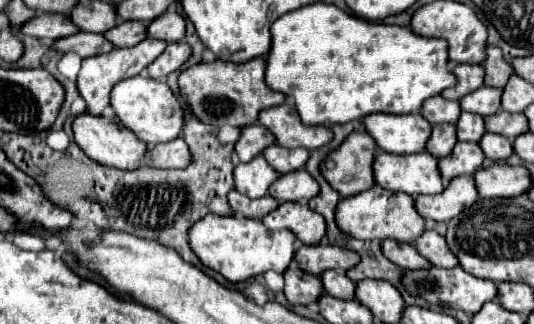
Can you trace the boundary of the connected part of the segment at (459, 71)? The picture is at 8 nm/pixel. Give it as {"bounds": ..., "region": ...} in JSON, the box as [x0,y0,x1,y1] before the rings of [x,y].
{"bounds":[440,65,484,99],"region":[[[456,65],[452,73],[458,77],[458,85],[444,89],[440,95],[446,99],[462,99],[464,95],[472,93],[474,89],[482,87],[484,81],[484,69],[482,65]]]}

